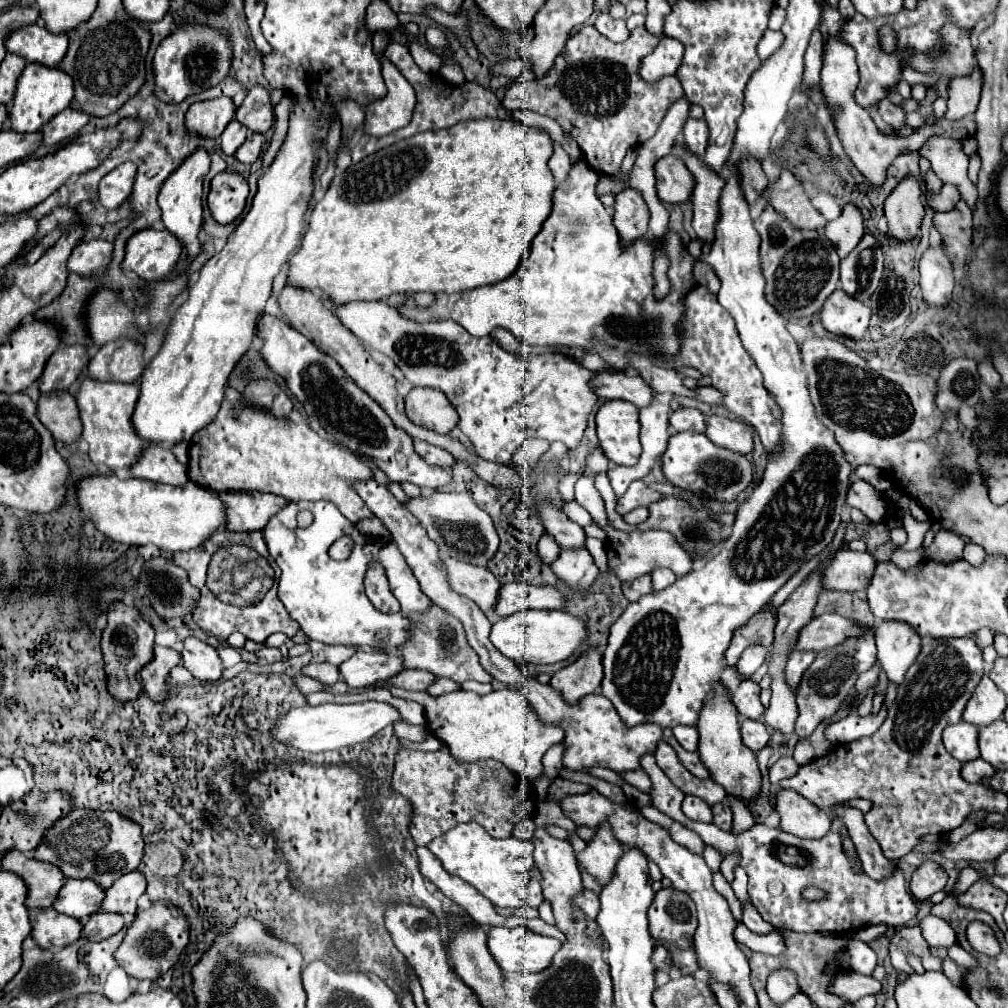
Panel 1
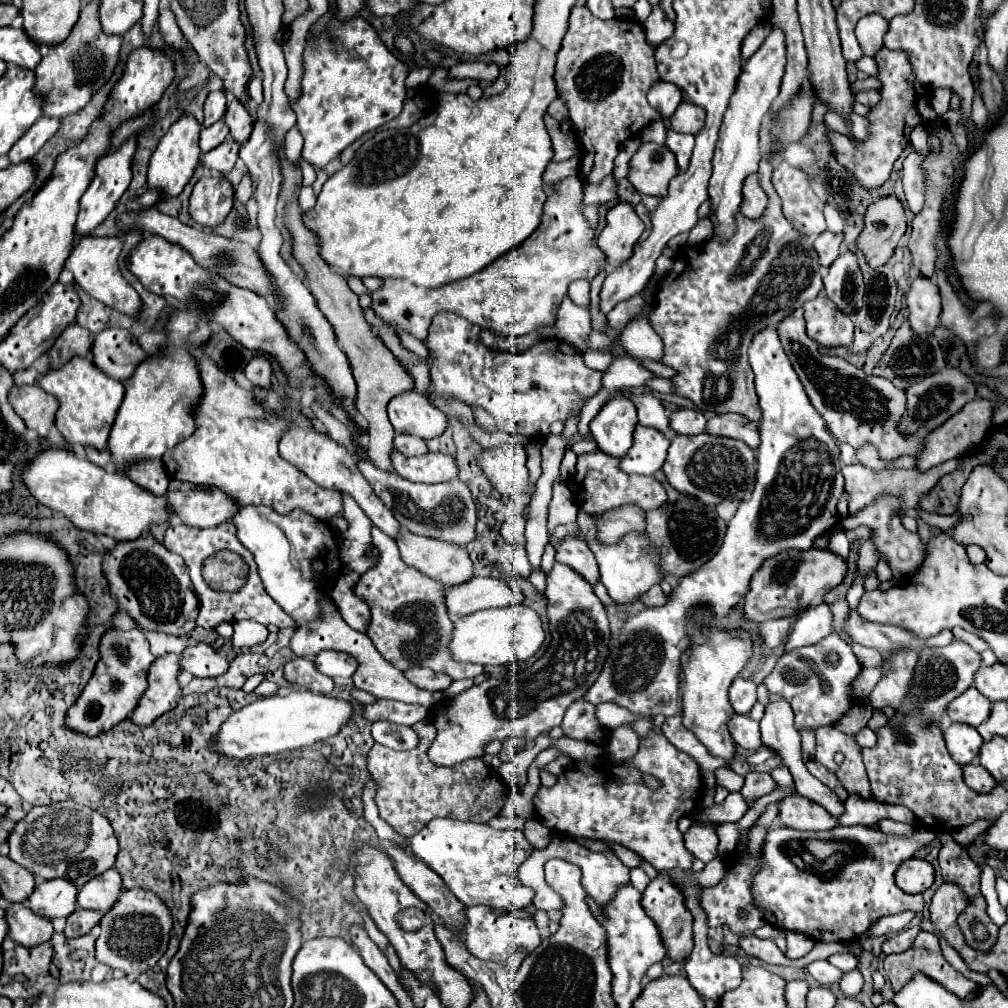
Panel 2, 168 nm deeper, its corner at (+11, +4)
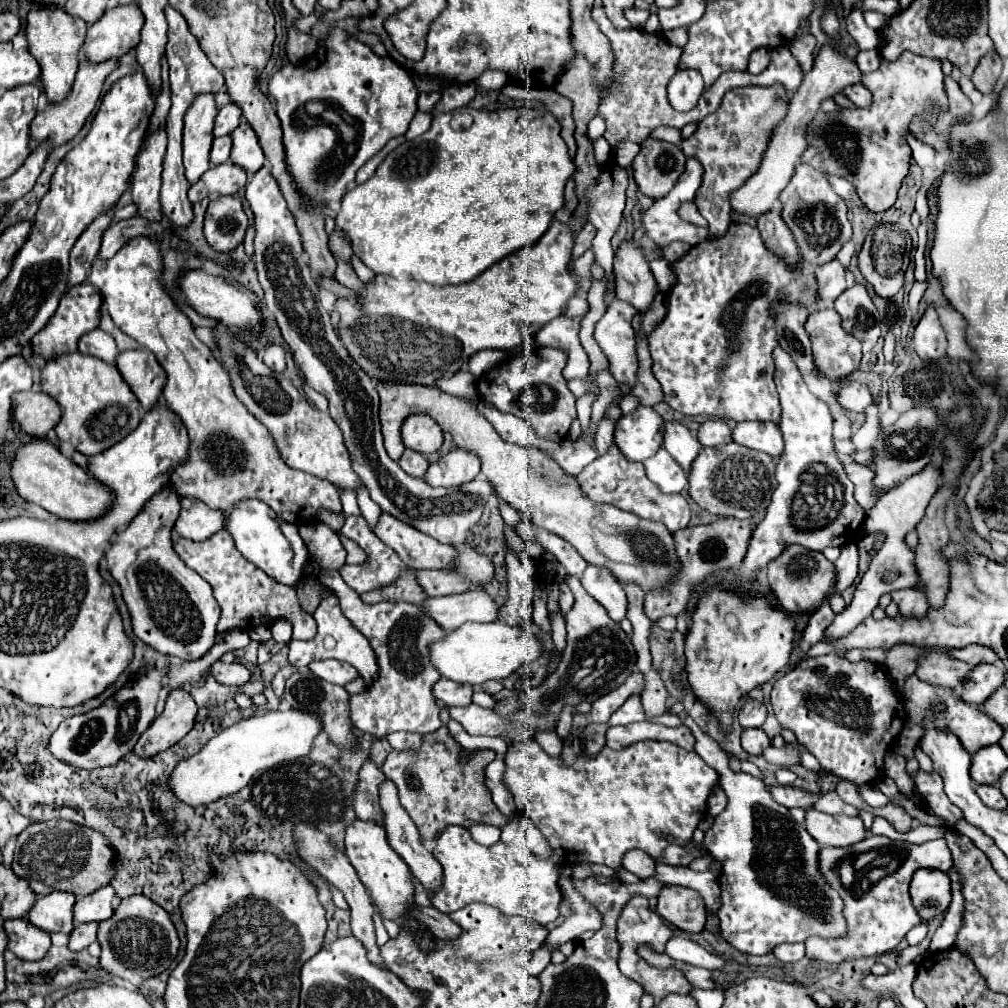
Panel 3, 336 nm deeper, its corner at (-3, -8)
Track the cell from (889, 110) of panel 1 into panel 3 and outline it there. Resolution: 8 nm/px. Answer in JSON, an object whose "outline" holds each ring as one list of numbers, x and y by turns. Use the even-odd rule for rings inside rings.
{"outline":[[860,84,844,88,842,94,846,94,856,106,870,106,870,92,864,86,860,86]]}

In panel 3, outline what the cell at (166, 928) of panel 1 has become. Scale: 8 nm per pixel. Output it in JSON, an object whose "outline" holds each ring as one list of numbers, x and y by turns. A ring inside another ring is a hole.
{"outline":[[136,894,122,898,114,908,114,916,98,924,98,942,102,946,100,966,114,976,120,976,134,986,168,970,178,954,178,934,168,912,150,898]]}

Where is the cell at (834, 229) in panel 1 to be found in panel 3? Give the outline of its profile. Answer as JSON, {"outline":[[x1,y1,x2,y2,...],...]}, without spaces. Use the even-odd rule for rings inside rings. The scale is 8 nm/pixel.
{"outline":[[838,260,822,264,818,270,814,270,814,278,818,282,820,300,836,300,846,290,844,268,840,266]]}

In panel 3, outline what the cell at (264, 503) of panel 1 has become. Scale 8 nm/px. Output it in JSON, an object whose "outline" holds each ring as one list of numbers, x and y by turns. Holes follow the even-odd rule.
{"outline":[[182,498,182,510,176,520,174,530,182,538,202,542,202,540,210,538,214,532,226,528,226,524,222,524,222,520,224,520,222,512,214,512,212,508,206,508,206,504,202,504,200,500]]}

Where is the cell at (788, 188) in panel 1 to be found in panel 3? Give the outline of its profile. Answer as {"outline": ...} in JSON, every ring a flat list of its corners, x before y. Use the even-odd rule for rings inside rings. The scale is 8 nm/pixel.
{"outline":[[810,164,796,166,792,180,780,192,780,202,782,202,782,218,786,226,792,230,804,262,816,266,826,264,834,260,842,244,852,238,852,224,846,216,844,200,832,190,828,178]]}

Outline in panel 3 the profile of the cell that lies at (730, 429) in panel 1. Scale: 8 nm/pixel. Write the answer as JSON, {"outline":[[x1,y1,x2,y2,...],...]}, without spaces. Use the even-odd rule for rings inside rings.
{"outline":[[738,422,734,428,734,442,752,450,760,450,770,454,772,458,780,458,784,450,784,440,778,424,774,422]]}

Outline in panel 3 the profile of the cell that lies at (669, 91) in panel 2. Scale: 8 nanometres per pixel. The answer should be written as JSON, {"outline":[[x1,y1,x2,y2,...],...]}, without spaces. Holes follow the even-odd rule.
{"outline":[[692,68,678,70,668,84,668,100,672,108,686,112,694,108,702,90,704,90,704,82,698,70,692,70]]}

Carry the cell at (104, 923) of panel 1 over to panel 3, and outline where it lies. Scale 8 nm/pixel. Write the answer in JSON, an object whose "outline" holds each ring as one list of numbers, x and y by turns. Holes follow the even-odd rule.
{"outline":[[88,922,88,924,76,926,72,930,68,948,70,950,84,950,84,948,88,948,96,940,96,930,98,930,98,922]]}

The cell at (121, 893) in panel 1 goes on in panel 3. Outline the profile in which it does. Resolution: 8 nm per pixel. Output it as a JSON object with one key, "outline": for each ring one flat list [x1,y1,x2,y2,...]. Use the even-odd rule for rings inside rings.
{"outline":[[102,886,100,890,92,892,90,896,84,896,80,902,74,904,74,926,90,922,84,918,110,918,114,912,112,906,114,900,114,888,112,886]]}

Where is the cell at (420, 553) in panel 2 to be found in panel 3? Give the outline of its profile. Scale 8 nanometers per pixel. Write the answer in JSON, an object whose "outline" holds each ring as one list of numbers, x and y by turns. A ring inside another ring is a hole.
{"outline":[[382,512,378,524,372,530,402,558,404,564,414,570,448,568,452,558,456,556,456,550,452,546,440,544,432,536,418,532,410,524,404,524,386,512]]}

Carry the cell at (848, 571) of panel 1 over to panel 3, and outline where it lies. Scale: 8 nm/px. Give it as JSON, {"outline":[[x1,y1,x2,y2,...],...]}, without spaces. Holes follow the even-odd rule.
{"outline":[[792,544,776,560,768,564,768,582,778,598,778,606,790,614,796,612,814,612,822,600,830,594,834,584,834,564,814,550]]}

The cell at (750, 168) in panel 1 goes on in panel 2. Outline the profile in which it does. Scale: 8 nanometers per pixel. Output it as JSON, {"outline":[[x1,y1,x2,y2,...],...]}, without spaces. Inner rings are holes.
{"outline":[[750,174,746,180,744,180,744,188,742,188,742,204,740,204,740,212,748,218,756,218,756,216,762,216,766,204,768,204,768,198,764,196,764,190,760,188,760,182,758,182,758,174]]}

